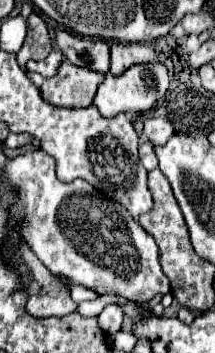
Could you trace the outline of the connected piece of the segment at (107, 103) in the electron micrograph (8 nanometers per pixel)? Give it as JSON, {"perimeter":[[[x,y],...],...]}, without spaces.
{"perimeter":[[[156,61],[156,63],[148,63],[146,65],[134,65],[130,67],[124,75],[114,77],[112,73],[106,75],[106,79],[100,83],[98,93],[94,97],[94,105],[98,107],[98,111],[104,117],[114,117],[118,113],[126,113],[126,111],[134,111],[134,113],[142,113],[154,107],[154,103],[164,97],[164,93],[168,91],[170,79],[168,79],[168,69],[164,63]]]}

